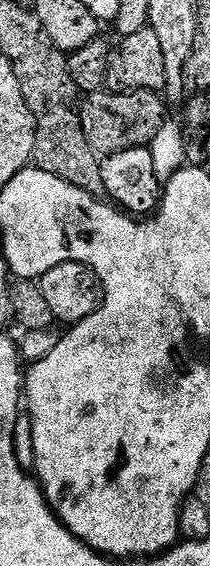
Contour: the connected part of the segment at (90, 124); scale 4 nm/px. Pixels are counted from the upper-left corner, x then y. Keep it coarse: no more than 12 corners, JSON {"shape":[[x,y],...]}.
{"shape":[[152,90],[85,95],[99,156],[149,147],[166,118]]}

